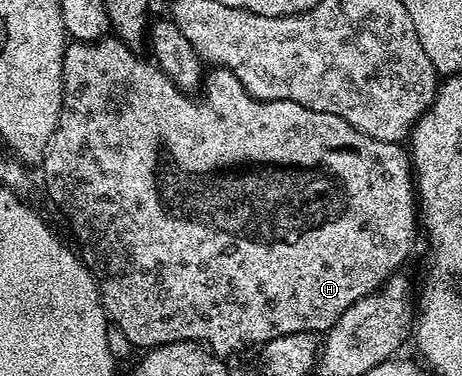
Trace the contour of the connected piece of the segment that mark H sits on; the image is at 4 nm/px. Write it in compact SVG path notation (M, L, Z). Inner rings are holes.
M104 36L94 42L72 41L63 52L63 103L59 122L41 159L47 194L59 205L80 242L78 253L99 283L108 319L133 345L154 348L166 342L198 342L208 347L216 358L227 360L242 348L243 342L262 344L293 332L326 332L345 308L379 289L402 267L399 265L415 246L421 211L417 205L411 156L400 143L374 138L353 128L341 116L305 108L300 102L254 98L233 72L222 68L212 69L212 74L210 71L206 75L201 87L203 99L195 103L191 99L194 97L179 90L154 61L144 58L114 36ZM158 262L163 265L160 270L155 267Z

